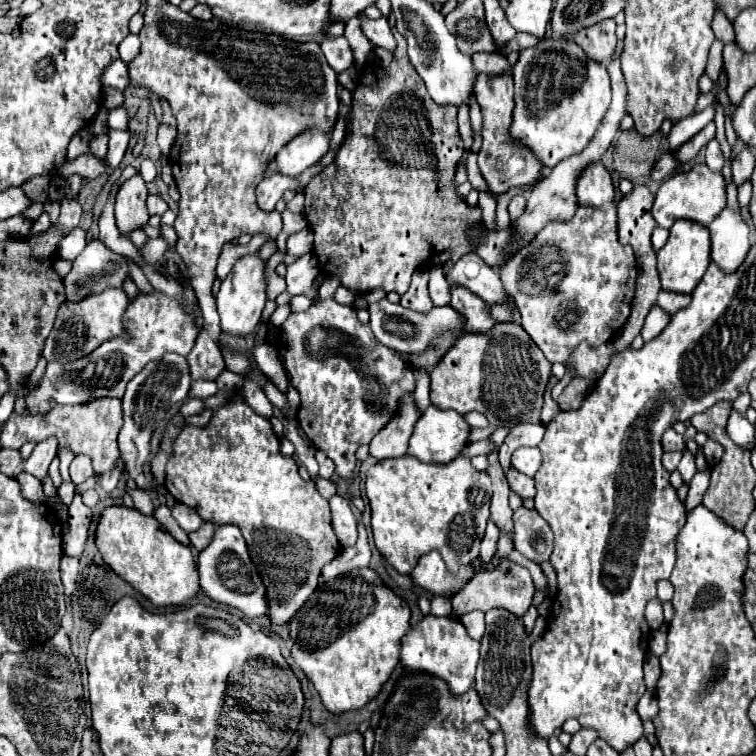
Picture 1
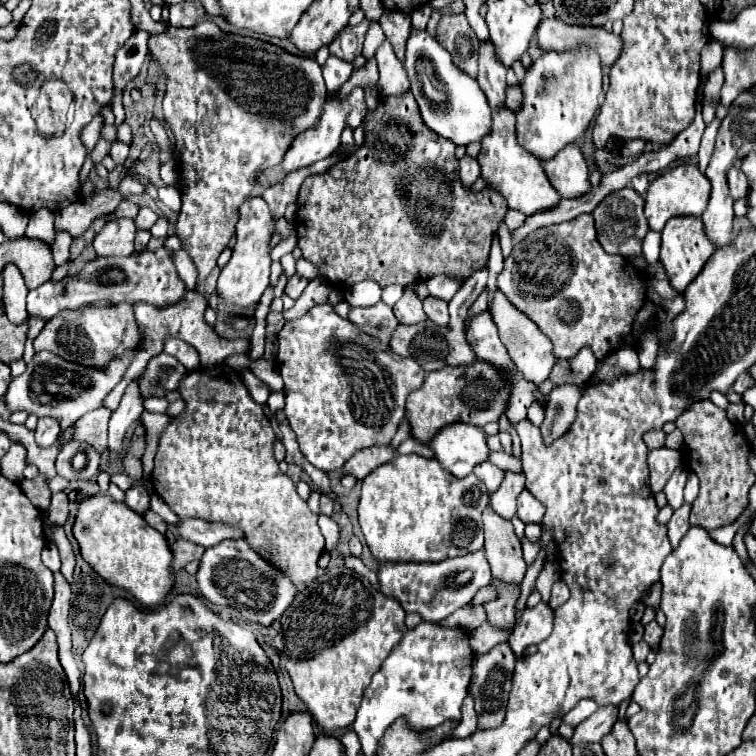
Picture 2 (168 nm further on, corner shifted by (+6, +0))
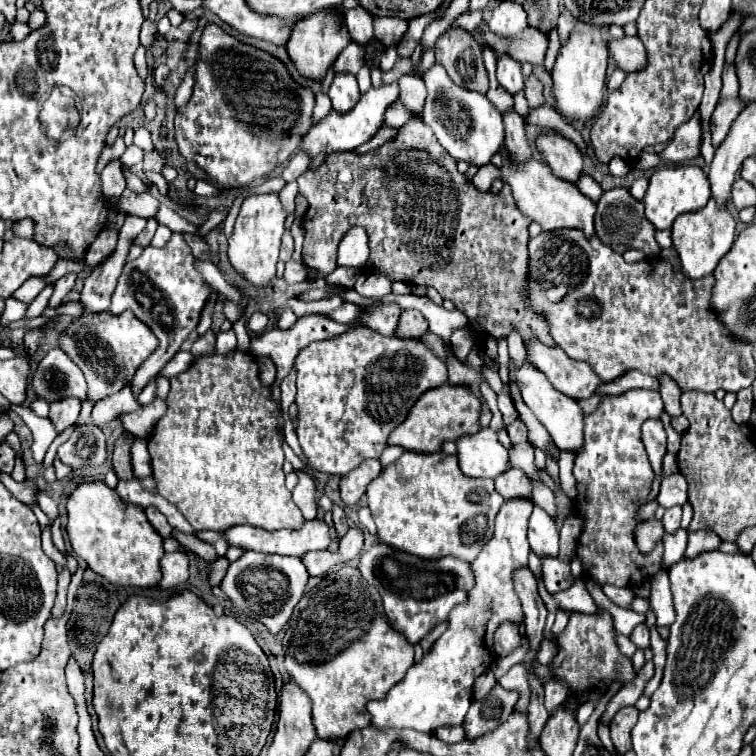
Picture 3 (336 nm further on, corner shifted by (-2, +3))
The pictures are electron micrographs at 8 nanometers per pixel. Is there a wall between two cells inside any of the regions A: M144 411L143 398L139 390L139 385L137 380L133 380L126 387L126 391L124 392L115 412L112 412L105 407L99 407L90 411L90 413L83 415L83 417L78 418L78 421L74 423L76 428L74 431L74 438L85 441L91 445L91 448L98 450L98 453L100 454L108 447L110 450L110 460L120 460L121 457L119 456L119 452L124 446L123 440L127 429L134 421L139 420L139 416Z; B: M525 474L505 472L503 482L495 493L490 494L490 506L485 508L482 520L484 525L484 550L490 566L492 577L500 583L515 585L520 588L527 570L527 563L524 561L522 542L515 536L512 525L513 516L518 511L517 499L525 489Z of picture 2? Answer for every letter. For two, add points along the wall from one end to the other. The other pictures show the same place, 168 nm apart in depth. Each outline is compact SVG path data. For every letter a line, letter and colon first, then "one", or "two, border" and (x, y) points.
A: two, border (112, 412), (107, 423), (108, 446)
B: two, border (490, 506), (504, 519), (511, 520)

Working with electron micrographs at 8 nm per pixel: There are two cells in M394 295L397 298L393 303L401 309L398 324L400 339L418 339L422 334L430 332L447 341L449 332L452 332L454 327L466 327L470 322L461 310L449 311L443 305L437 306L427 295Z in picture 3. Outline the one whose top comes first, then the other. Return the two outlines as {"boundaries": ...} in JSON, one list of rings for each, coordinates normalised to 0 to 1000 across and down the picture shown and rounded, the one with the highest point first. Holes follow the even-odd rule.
{"boundaries":[[[[546,388],[521,390],[525,394],[520,397],[520,401],[529,405],[530,410],[550,409],[557,411],[566,426],[566,438],[582,444],[586,451],[594,450],[594,439],[598,439],[601,433],[616,433],[622,426],[610,410],[594,411],[586,403],[578,405],[569,394],[565,394],[565,390],[552,392]]],[[[550,409],[529,411],[526,446],[529,448],[553,448],[566,440],[566,426],[558,413]]]]}

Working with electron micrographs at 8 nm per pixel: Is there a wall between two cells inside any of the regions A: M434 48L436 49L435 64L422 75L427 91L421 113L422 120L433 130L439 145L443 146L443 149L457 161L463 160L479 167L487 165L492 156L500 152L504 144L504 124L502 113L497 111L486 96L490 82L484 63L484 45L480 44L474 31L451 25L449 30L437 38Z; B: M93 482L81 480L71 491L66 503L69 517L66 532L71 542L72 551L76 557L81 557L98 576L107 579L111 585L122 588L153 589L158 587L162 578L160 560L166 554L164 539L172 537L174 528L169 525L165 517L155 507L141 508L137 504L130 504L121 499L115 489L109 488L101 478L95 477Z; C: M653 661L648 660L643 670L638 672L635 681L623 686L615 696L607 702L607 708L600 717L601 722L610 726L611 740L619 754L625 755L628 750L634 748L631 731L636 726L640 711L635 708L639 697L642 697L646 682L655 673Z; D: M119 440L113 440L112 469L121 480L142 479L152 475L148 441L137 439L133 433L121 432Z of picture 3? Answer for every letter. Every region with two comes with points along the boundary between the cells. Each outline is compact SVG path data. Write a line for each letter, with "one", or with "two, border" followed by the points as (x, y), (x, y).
A: two, border (436, 61), (442, 64), (449, 76), (459, 85), (485, 94)
B: two, border (145, 509), (147, 520), (163, 539)
C: two, border (634, 705), (623, 707), (611, 719), (610, 725)
D: two, border (138, 439), (130, 448), (134, 478)

